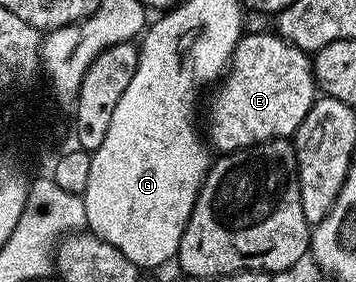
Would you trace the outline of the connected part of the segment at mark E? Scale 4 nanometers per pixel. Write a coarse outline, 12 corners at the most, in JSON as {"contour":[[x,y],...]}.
{"contour":[[242,34],[205,127],[217,153],[289,139],[319,95],[310,56]]}

